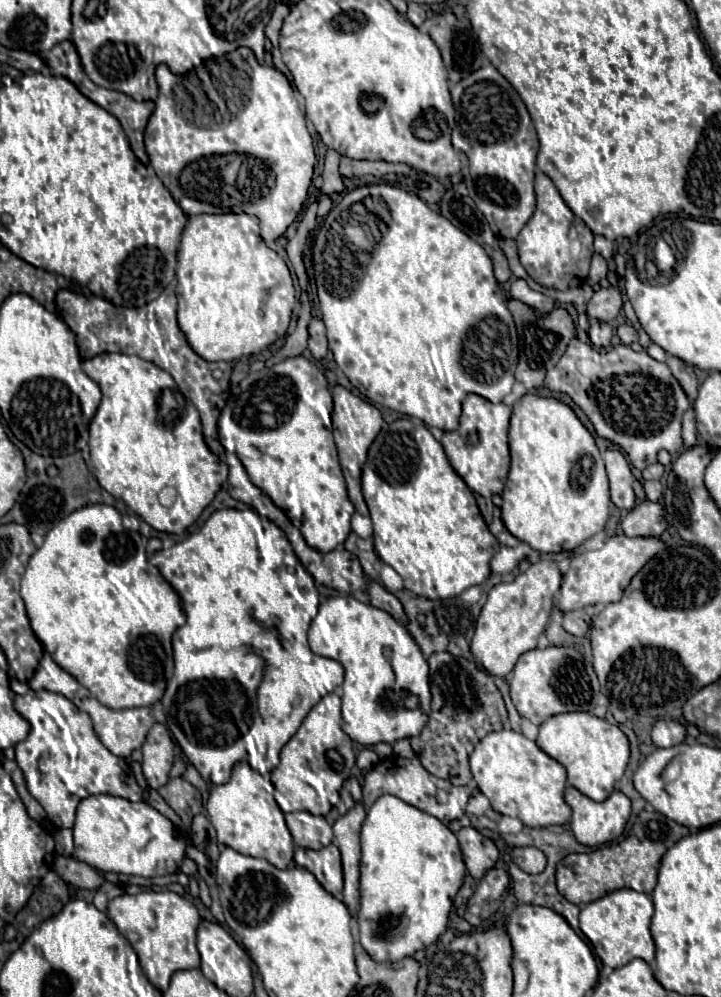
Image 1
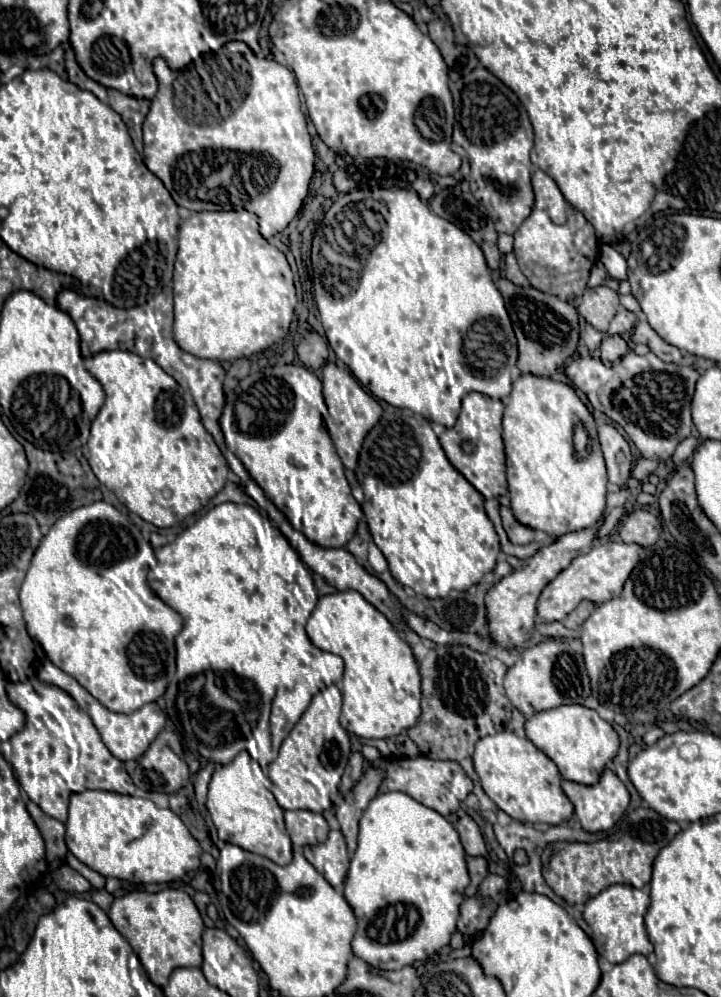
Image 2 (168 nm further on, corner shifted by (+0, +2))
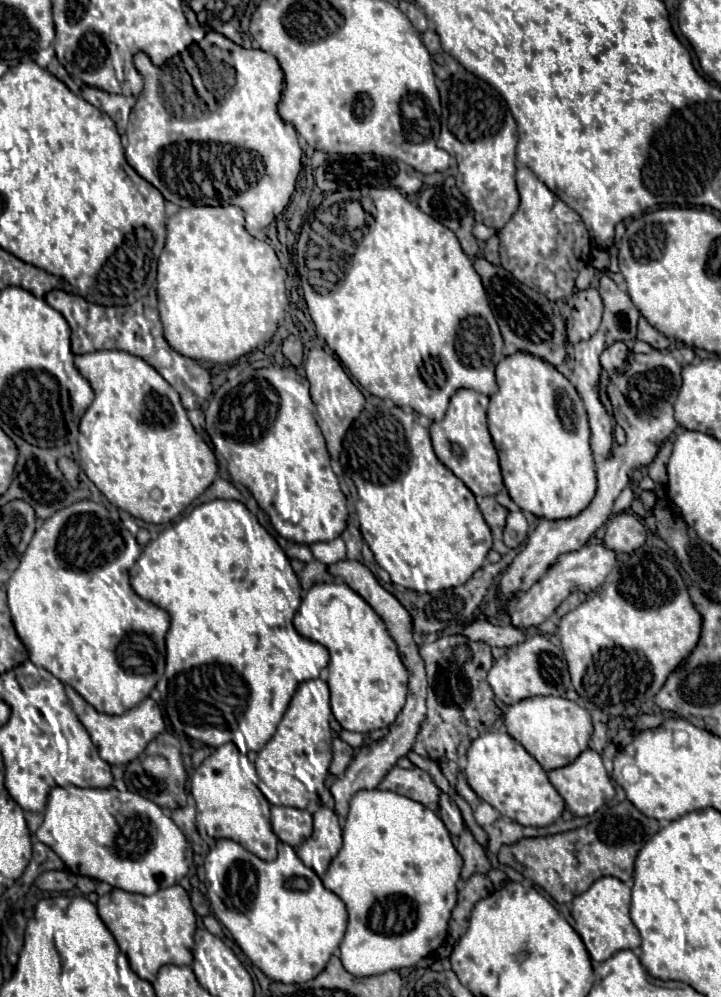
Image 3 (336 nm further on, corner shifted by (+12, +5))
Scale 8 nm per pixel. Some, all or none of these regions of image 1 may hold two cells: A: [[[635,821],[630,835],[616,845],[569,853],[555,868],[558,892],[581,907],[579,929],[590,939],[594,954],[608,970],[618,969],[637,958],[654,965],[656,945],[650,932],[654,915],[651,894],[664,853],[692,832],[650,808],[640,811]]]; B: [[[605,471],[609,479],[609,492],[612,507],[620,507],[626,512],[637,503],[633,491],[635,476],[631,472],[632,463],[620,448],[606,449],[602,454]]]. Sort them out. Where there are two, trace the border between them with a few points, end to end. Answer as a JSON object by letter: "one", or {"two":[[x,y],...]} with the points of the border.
{"A":{"two":[[650,894],[639,892],[633,888],[617,888],[585,903],[581,907]]},"B":"one"}

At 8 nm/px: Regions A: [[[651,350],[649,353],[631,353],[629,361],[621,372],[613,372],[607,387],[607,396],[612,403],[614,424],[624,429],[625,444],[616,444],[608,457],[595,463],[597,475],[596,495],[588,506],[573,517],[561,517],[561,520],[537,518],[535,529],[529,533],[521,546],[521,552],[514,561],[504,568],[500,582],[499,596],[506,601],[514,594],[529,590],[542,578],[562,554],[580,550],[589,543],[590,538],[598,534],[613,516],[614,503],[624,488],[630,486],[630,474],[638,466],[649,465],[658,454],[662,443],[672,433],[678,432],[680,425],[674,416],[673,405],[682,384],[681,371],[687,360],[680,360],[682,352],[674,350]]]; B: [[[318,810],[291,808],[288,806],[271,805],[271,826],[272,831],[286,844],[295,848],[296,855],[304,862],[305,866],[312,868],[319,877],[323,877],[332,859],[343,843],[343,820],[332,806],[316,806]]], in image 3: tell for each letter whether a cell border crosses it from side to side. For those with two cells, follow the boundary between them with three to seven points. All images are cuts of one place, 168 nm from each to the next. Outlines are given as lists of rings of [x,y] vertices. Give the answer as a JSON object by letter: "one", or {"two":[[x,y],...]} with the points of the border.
{"A":"one","B":{"two":[[312,810],[311,833],[295,848]]}}

